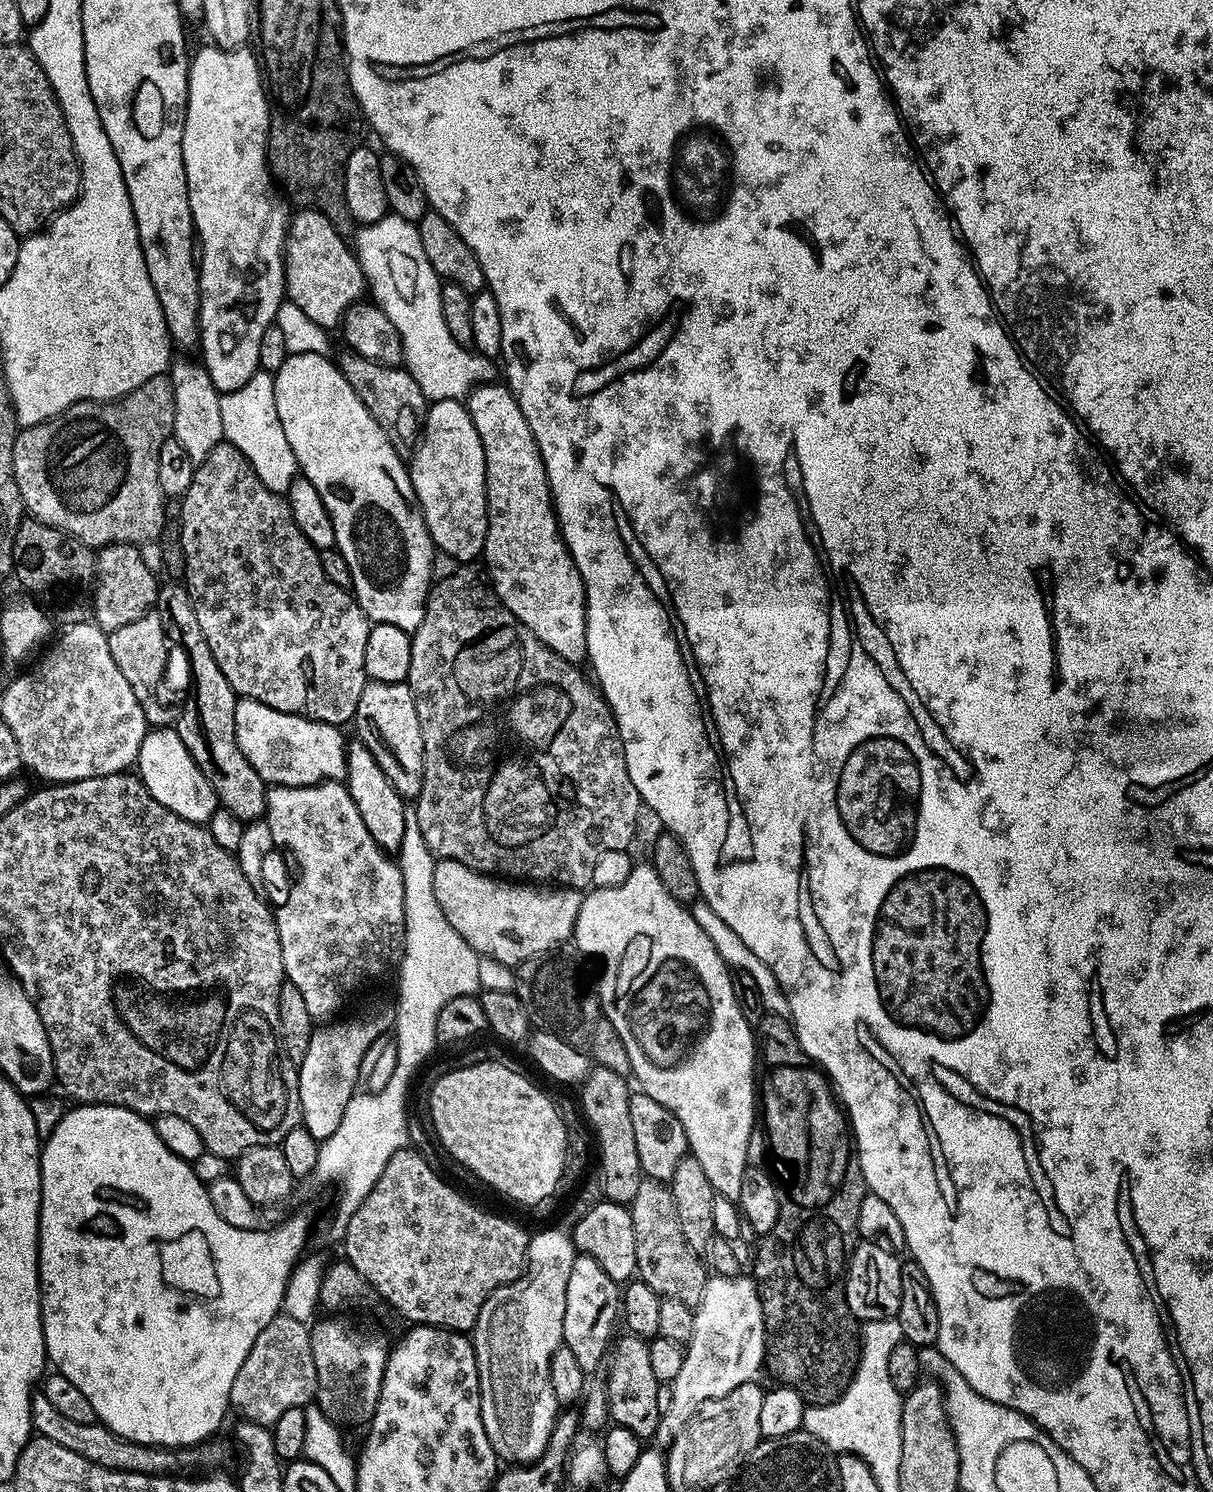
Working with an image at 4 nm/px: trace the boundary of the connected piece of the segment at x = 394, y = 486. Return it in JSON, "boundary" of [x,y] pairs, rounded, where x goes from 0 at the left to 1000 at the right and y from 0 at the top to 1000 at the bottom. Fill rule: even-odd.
{"boundary":[[[263,235],[259,237],[239,237],[236,240],[236,243],[232,243],[231,247],[226,250],[226,272],[229,275],[229,280],[232,283],[236,296],[239,296],[239,302],[242,302],[242,307],[246,316],[256,323],[259,323],[259,328],[262,328],[262,331],[265,331],[265,336],[275,350],[276,367],[286,372],[289,385],[290,385],[289,396],[296,403],[297,408],[299,409],[301,413],[308,414],[309,418],[328,420],[328,422],[335,422],[337,425],[342,424],[343,420],[346,419],[350,414],[350,404],[353,402],[354,392],[357,391],[356,373],[358,372],[358,365],[353,357],[350,345],[346,344],[346,337],[343,336],[343,332],[340,328],[340,321],[336,320],[337,312],[334,309],[333,311],[330,309],[332,308],[331,304],[325,302],[325,299],[318,294],[315,286],[312,286],[312,283],[308,283],[305,275],[302,275],[302,272],[295,267],[295,264],[292,264],[289,256],[285,256],[285,253],[280,249],[279,246],[275,242],[273,244]]]}

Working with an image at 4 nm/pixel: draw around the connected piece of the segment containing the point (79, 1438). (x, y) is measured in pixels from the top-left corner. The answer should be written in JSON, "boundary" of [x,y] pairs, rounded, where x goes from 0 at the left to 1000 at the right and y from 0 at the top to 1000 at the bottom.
{"boundary":[[[35,934],[27,935],[26,937],[26,956],[29,962],[41,964],[41,966],[48,966],[48,969],[54,969],[54,972],[61,972],[61,975],[68,975],[68,977],[81,983],[98,987],[116,987],[119,989],[148,988],[153,985],[178,985],[185,976],[185,971],[178,964],[157,971],[147,971],[125,971],[122,968],[102,965],[87,954],[68,954],[48,948],[48,945],[41,942],[41,937]]]}

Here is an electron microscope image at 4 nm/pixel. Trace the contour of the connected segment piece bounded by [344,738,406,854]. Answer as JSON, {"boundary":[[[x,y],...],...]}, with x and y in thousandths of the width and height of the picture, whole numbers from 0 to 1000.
{"boundary":[[[290,495],[286,497],[285,516],[284,523],[289,535],[292,535],[292,540],[295,540],[295,546],[298,546],[298,551],[302,551],[302,556],[305,556],[305,562],[312,564],[312,567],[321,572],[326,572],[331,567],[334,548],[332,543],[335,541],[334,534],[322,527],[322,521],[315,519],[315,513],[308,511],[308,505],[298,500],[298,497]]]}

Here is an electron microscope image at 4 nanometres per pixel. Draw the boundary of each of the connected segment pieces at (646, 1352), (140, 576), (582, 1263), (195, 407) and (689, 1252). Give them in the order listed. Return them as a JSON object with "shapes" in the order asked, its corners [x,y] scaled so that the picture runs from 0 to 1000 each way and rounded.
{"shapes":[[[[514,894],[505,906],[505,912],[501,914],[501,948],[504,954],[509,957],[523,958],[528,966],[538,964],[544,955],[542,945],[542,929],[544,925],[539,924],[539,918],[536,916],[536,905],[534,899],[528,895]]],[[[91,365],[83,368],[80,372],[80,390],[77,393],[77,416],[86,424],[91,424],[97,420],[104,420],[105,418],[115,414],[129,404],[132,390],[128,386],[128,383],[120,378],[118,371],[110,365]]],[[[476,840],[473,849],[470,849],[470,857],[467,857],[467,883],[465,884],[464,903],[474,908],[477,916],[483,921],[488,921],[495,908],[498,906],[498,897],[505,884],[509,884],[512,864],[509,859],[503,857],[490,843]]],[[[144,241],[139,246],[138,253],[144,265],[144,286],[143,293],[150,296],[162,312],[169,308],[176,299],[184,296],[181,263],[173,256],[171,249],[166,243]]],[[[528,790],[519,812],[523,819],[527,857],[531,858],[536,865],[548,871],[561,871],[571,875],[576,874],[585,853],[575,837],[568,835],[566,830],[562,827],[562,822],[559,822],[559,811],[556,808],[553,796],[542,791]]]]}

